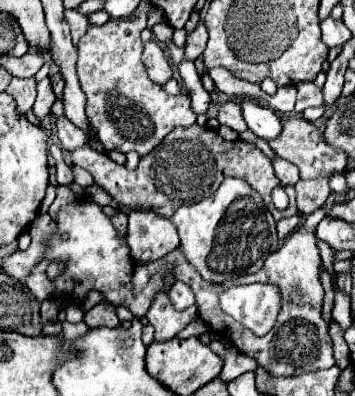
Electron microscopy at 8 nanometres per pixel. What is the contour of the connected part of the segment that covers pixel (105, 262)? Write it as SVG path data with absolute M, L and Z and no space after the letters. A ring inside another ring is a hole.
M80 197L74 203L66 205L58 211L56 217L56 233L46 241L46 251L38 259L38 263L32 267L30 275L26 277L26 287L32 291L32 295L38 301L62 297L62 293L70 291L76 301L84 301L90 291L102 293L104 301L112 305L128 307L134 315L140 319L146 317L148 307L156 299L160 291L168 291L172 287L166 285L166 279L172 275L170 267L162 267L158 273L150 277L146 287L140 293L134 293L132 289L132 275L134 275L134 261L130 257L130 247L126 243L126 237L120 237L114 229L112 221L102 213L102 207ZM52 259L66 259L68 267L66 271L56 279L50 281L46 275L46 267ZM68 283L68 285L66 285Z

